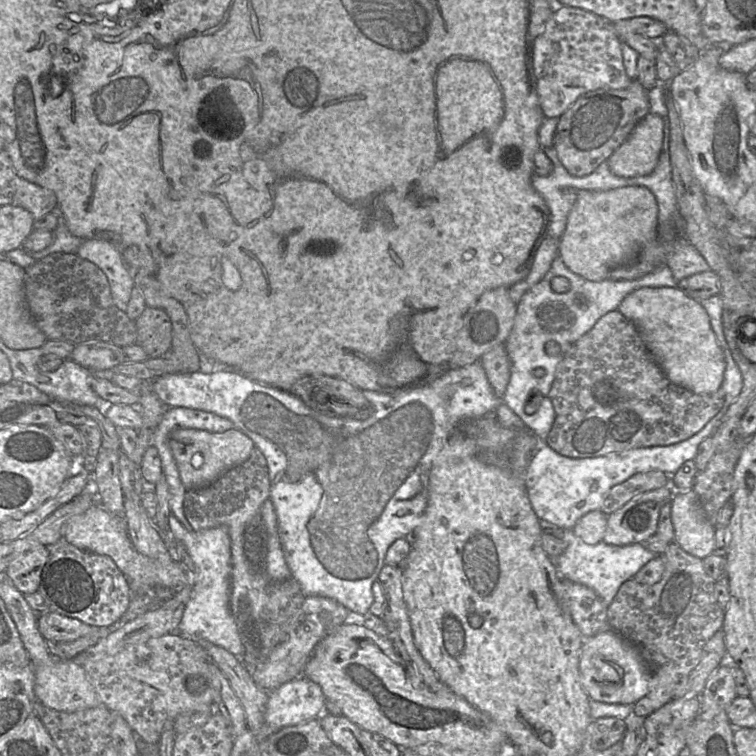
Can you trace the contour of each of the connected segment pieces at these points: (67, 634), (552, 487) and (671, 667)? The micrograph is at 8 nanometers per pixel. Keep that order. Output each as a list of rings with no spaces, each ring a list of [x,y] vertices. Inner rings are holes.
[[[55,612],[39,614],[37,625],[47,642],[73,641],[99,628]]]
[[[724,350],[723,352],[726,366],[720,389],[724,392],[725,404],[720,413],[689,439],[668,446],[635,448],[592,458],[565,457],[541,443],[525,473],[529,501],[540,521],[547,521],[561,529],[572,530],[584,514],[600,510],[607,492],[613,486],[626,481],[635,474],[648,471],[658,470],[673,475],[683,463],[694,460],[699,445],[706,438],[711,437],[720,425],[728,406],[737,399],[742,390],[741,372],[730,351]]]
[[[675,542],[669,543],[662,556],[665,570],[657,583],[640,584],[631,578],[621,584],[608,606],[608,628],[639,647],[650,671],[648,693],[632,705],[632,713],[643,718],[676,699],[676,689],[687,681],[699,663],[706,642],[722,629],[725,616],[714,593],[715,581],[706,574],[702,559],[687,553]]]

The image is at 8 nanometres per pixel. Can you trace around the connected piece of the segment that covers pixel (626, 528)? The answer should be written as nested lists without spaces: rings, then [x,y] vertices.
[[[671,485],[642,493],[607,515],[602,542],[625,546],[648,540],[656,534],[660,510],[666,503],[671,503],[675,491]]]

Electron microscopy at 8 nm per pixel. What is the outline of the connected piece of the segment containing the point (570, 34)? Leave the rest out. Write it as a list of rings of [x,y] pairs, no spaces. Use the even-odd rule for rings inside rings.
[[[557,5],[530,48],[532,82],[544,117],[559,118],[579,96],[589,91],[627,88],[632,79],[625,72],[621,41],[606,18],[580,8]]]

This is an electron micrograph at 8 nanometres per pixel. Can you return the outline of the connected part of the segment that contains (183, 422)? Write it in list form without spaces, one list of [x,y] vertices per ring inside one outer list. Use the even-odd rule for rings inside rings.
[[[174,407],[174,408],[168,408],[166,410],[160,424],[154,429],[154,444],[153,445],[158,450],[158,454],[162,463],[163,475],[165,476],[168,482],[169,491],[170,491],[169,505],[170,505],[171,513],[188,531],[192,531],[183,510],[183,502],[184,502],[184,497],[187,490],[185,489],[182,483],[177,464],[175,462],[175,459],[172,455],[172,452],[169,446],[169,437],[171,432],[180,428],[205,430],[208,432],[221,433],[227,430],[236,429],[236,427],[230,420],[211,412],[206,412],[206,411],[196,410],[196,409],[188,409],[185,407]]]

